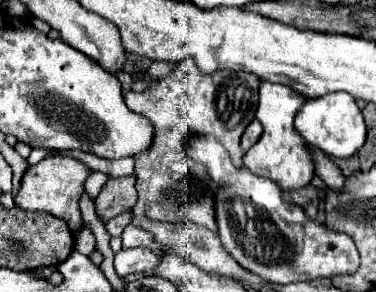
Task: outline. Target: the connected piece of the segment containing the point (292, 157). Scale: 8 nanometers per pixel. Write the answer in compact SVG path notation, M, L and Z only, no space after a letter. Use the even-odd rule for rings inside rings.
M261 83L259 89L259 105L255 111L255 117L263 125L261 139L245 153L243 163L249 171L253 171L257 177L273 179L277 187L283 191L297 191L301 187L307 187L313 179L313 159L311 153L305 147L305 139L293 129L293 119L297 109L307 99L299 97L291 87L275 85L275 83Z

